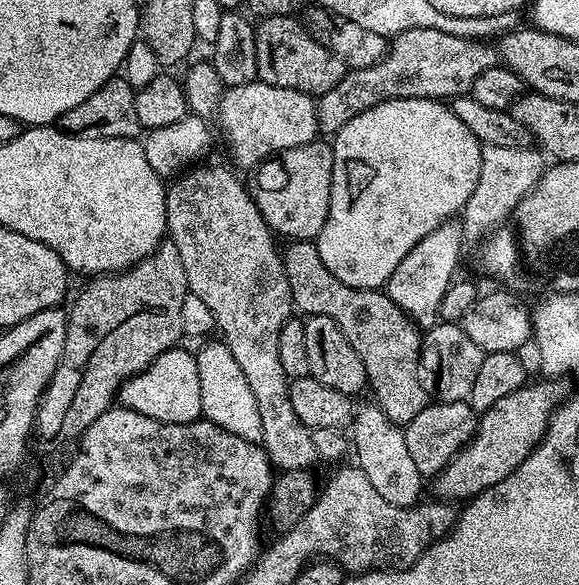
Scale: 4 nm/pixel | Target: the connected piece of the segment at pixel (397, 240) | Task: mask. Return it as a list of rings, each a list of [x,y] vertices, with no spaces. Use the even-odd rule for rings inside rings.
[[[402,96],[399,100],[384,100],[363,110],[363,114],[351,118],[351,122],[347,122],[347,126],[343,126],[337,131],[332,137],[331,143],[333,146],[331,206],[327,214],[327,222],[315,241],[317,253],[323,266],[327,266],[327,270],[331,270],[331,274],[335,274],[335,278],[339,278],[339,282],[347,282],[347,286],[356,288],[380,289],[391,278],[391,274],[395,274],[395,266],[399,266],[399,262],[403,262],[403,258],[407,258],[407,254],[411,254],[411,250],[420,240],[427,238],[427,234],[431,234],[431,230],[435,230],[439,225],[452,221],[456,217],[453,215],[456,212],[458,215],[464,209],[479,182],[483,145],[480,140],[475,138],[475,134],[471,134],[471,130],[467,130],[467,126],[463,126],[463,122],[459,122],[459,118],[455,118],[452,107],[448,103],[442,102],[440,99],[424,100],[418,96]]]

